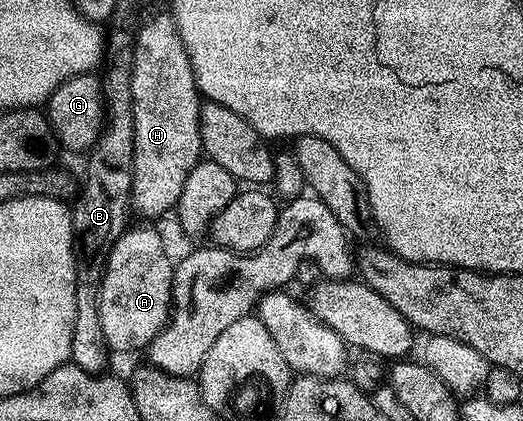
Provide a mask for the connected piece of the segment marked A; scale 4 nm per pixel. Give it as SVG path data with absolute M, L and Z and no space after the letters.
M129 227L117 241L114 241L99 295L99 319L103 323L103 335L107 335L107 343L114 354L133 353L136 349L144 350L169 324L173 304L174 268L174 258L169 258L164 239L153 229Z

